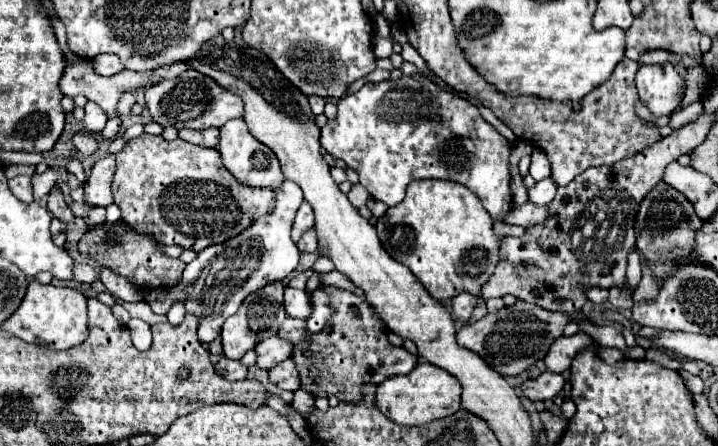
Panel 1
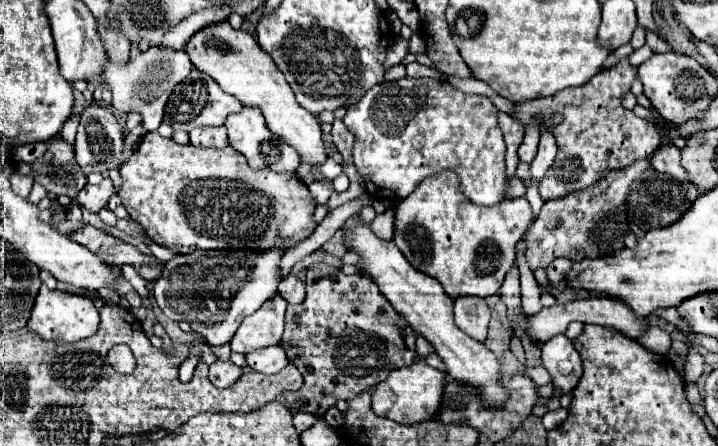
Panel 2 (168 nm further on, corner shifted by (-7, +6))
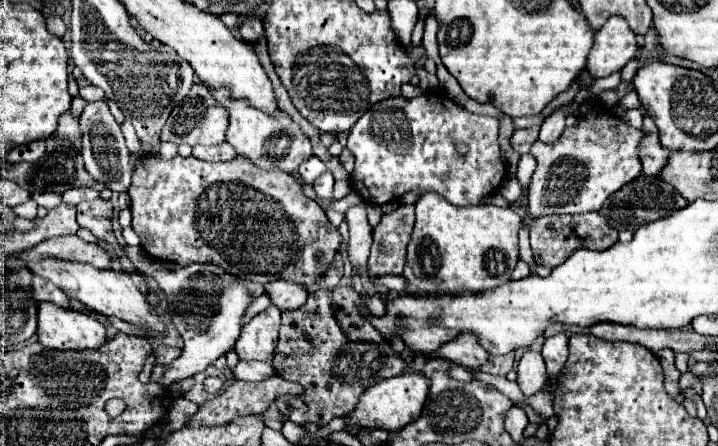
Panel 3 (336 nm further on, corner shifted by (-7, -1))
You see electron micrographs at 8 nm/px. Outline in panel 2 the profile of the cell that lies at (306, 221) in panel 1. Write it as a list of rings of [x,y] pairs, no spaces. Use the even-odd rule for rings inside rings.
[[[323,178],[323,182],[313,182],[313,184],[309,184],[309,190],[311,190],[315,202],[317,202],[317,204],[323,204],[323,202],[329,200],[329,196],[331,196],[331,192],[333,192],[333,184],[331,184],[331,180]]]

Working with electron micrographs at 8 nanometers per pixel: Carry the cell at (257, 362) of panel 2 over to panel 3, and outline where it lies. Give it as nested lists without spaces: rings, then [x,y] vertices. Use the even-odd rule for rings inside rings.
[[[239,361],[237,367],[231,369],[233,375],[241,381],[265,381],[275,375],[275,369],[267,361],[255,361],[255,363],[243,363]]]

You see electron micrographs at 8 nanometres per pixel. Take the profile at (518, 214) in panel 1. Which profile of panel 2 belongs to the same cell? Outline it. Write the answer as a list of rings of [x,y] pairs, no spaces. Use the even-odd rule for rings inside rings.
[[[445,170],[437,176],[431,176],[423,180],[413,194],[403,198],[399,206],[395,208],[395,238],[393,242],[401,250],[401,254],[407,258],[407,262],[427,274],[439,280],[439,284],[445,288],[445,292],[451,298],[459,296],[493,296],[499,292],[505,274],[515,264],[515,244],[523,238],[527,226],[533,222],[531,208],[527,198],[513,198],[503,200],[495,206],[477,206],[469,202],[459,192],[459,180],[457,174],[451,170]]]

